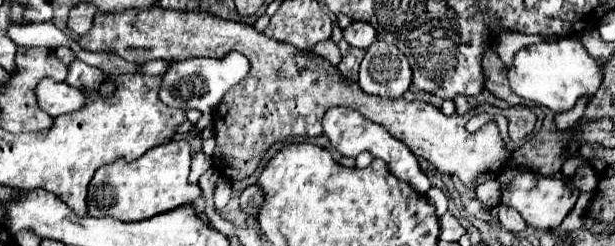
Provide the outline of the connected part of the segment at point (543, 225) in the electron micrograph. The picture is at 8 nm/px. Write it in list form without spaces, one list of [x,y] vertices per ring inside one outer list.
[[[525,172],[519,174],[519,178],[511,180],[511,186],[503,192],[501,202],[507,206],[513,206],[527,224],[531,224],[537,230],[549,230],[563,222],[563,218],[573,210],[575,202],[579,198],[579,190],[575,186],[569,186],[567,178],[551,178],[551,176],[539,176]]]

